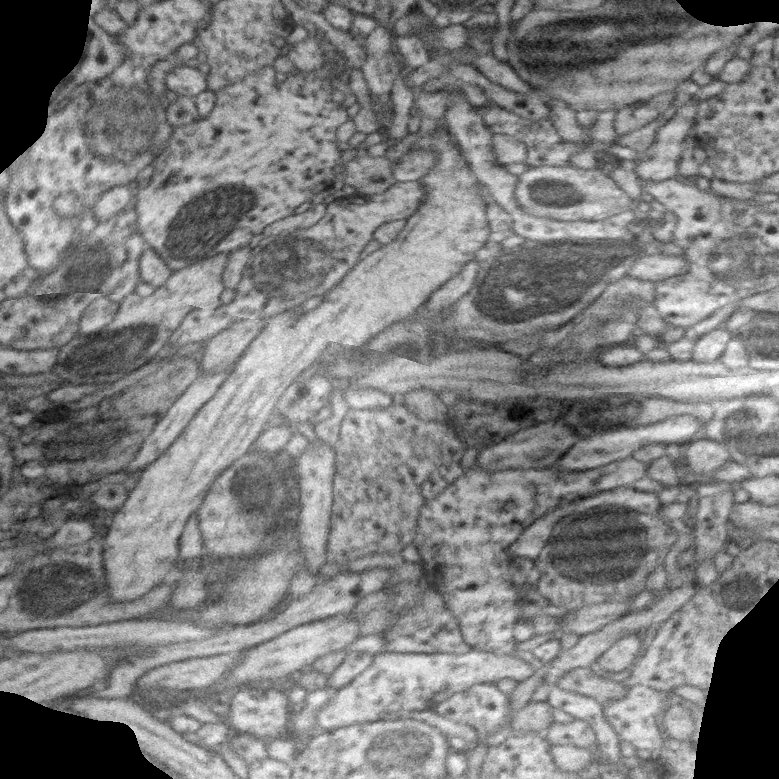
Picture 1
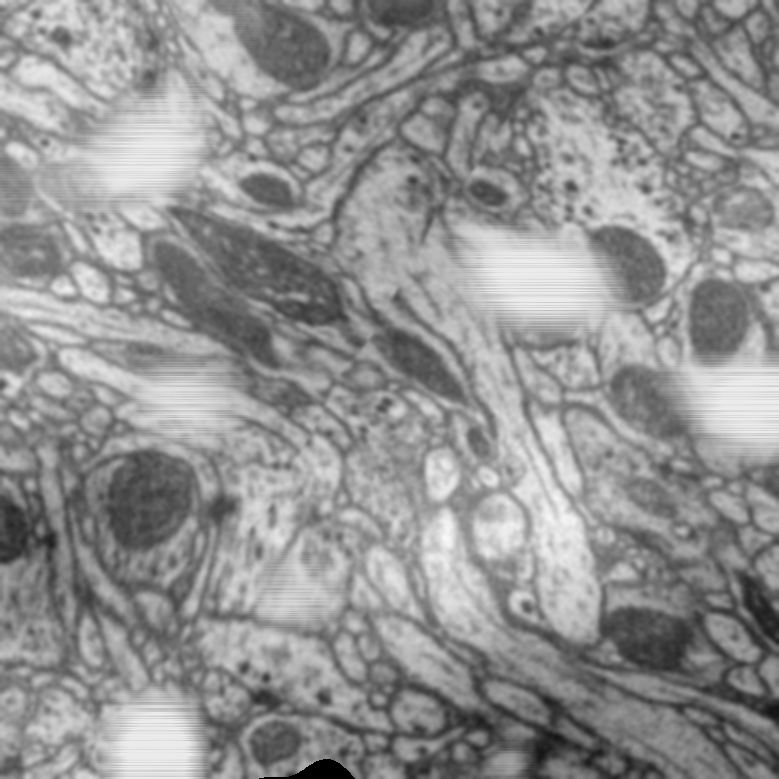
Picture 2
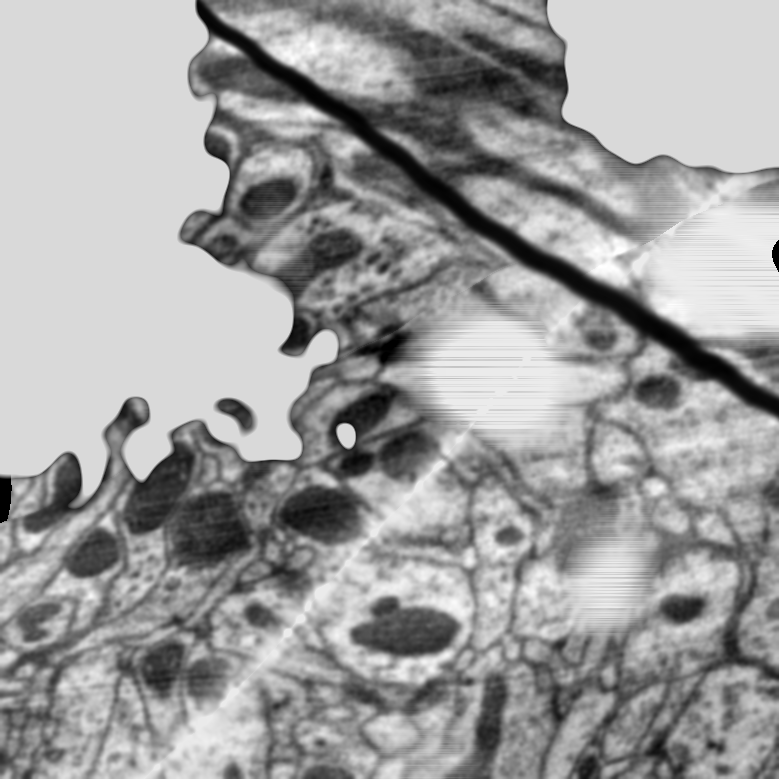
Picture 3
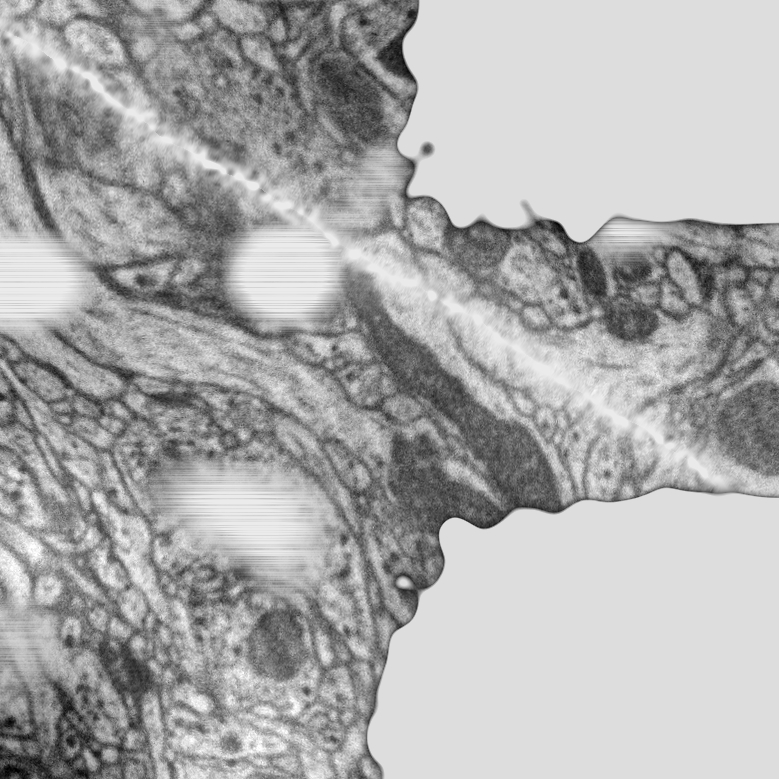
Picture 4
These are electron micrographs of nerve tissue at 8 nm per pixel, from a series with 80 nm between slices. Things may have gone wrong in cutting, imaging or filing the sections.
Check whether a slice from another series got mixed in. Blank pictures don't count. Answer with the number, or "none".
3

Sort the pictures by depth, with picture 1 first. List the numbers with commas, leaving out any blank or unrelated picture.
1, 2, 4

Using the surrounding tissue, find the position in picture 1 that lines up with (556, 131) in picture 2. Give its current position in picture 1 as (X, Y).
(315, 108)

